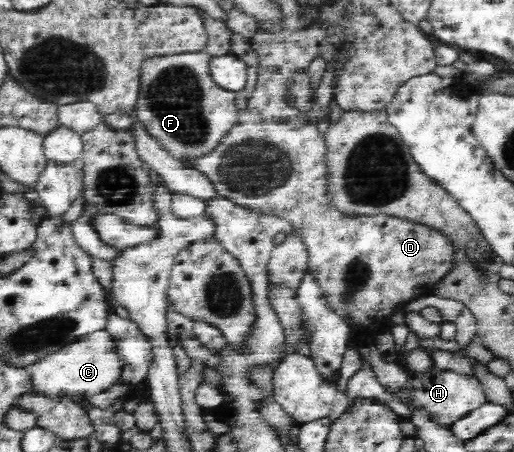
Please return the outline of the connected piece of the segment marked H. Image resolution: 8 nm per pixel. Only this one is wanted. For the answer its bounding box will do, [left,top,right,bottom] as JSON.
[405,367,488,427]

